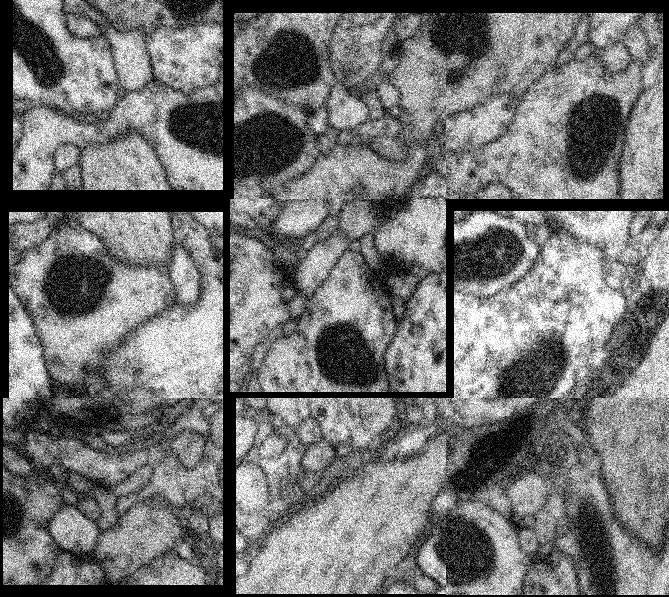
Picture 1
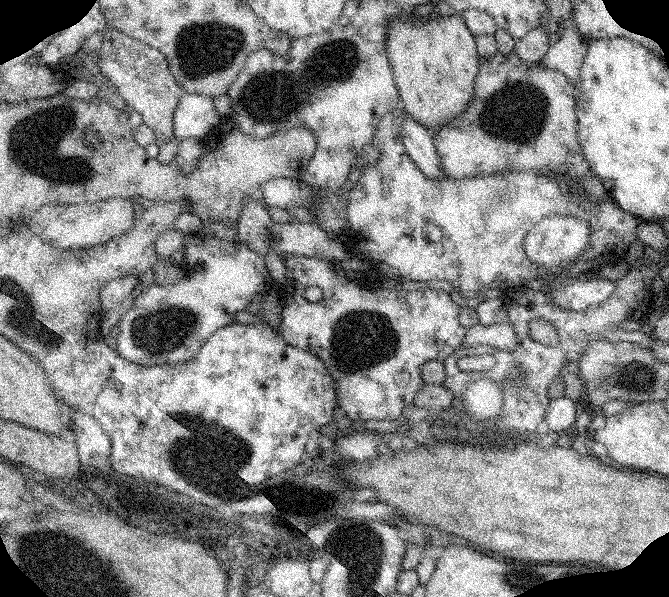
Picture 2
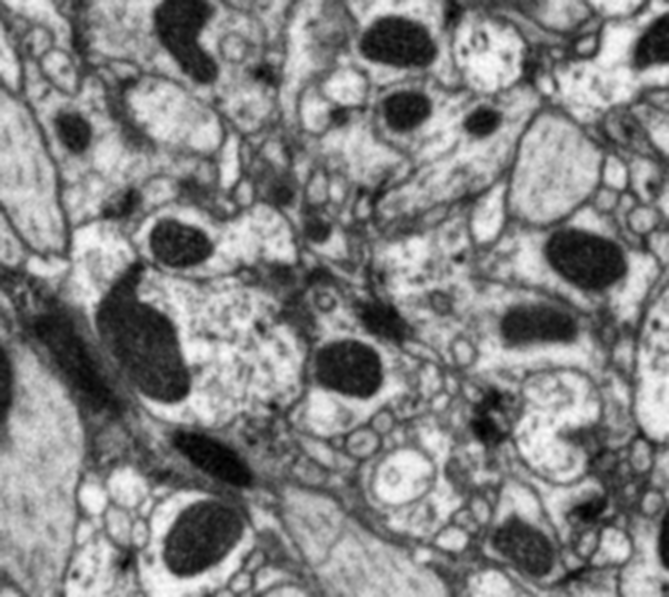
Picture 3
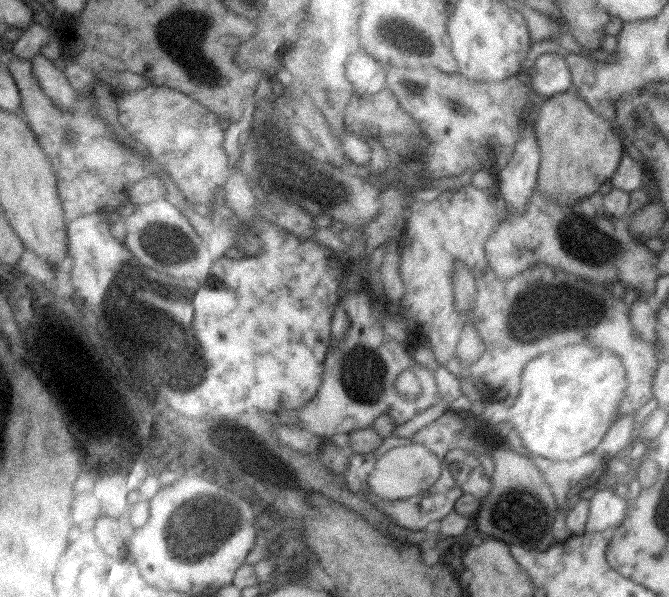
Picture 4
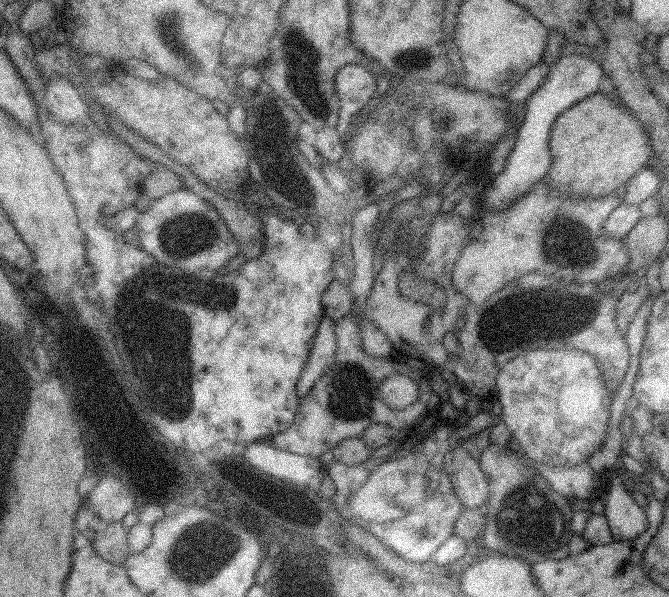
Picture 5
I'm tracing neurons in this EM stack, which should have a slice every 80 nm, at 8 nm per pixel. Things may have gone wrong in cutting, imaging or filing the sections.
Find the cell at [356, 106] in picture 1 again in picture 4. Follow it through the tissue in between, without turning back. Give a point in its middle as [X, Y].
[369, 76]

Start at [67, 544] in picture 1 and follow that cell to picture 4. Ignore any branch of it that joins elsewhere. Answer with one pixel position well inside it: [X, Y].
[606, 513]

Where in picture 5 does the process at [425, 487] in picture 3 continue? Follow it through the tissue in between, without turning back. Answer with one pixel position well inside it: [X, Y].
[373, 503]

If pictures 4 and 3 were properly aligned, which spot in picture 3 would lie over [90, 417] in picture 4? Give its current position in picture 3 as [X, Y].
[91, 400]

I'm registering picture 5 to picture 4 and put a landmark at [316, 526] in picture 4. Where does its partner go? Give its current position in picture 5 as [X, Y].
[319, 550]

